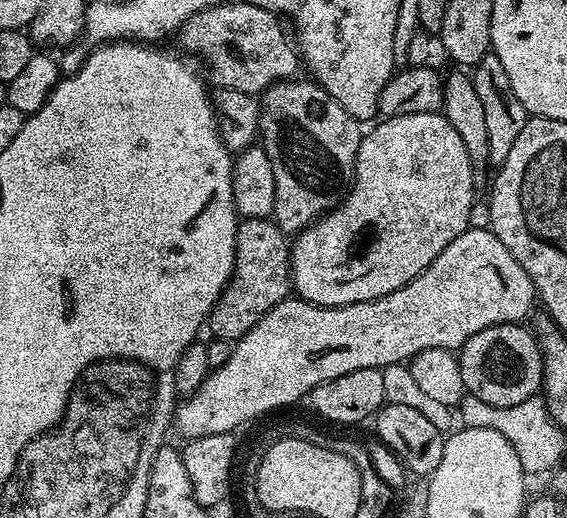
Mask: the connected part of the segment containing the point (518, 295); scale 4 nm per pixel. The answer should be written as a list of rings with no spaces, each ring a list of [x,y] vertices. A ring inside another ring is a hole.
[[[474,225],[464,233],[460,233],[460,237],[456,237],[456,241],[449,243],[438,254],[436,261],[432,261],[432,265],[428,265],[428,269],[424,269],[415,279],[408,281],[408,285],[404,285],[379,299],[364,301],[356,305],[344,305],[343,307],[321,307],[297,297],[287,297],[280,300],[273,309],[264,313],[264,317],[260,321],[256,321],[256,325],[252,325],[252,329],[248,329],[248,333],[244,333],[242,339],[233,344],[228,361],[224,365],[213,368],[206,380],[198,386],[198,390],[185,396],[177,404],[173,418],[176,427],[186,434],[187,440],[199,439],[212,433],[229,435],[237,432],[237,427],[242,427],[245,423],[250,423],[253,419],[258,419],[261,415],[276,410],[277,407],[286,407],[289,403],[296,402],[297,399],[305,400],[310,392],[316,390],[321,383],[327,383],[336,377],[344,377],[344,373],[352,373],[356,369],[372,369],[373,367],[381,369],[393,363],[406,363],[415,355],[420,354],[422,350],[442,349],[453,352],[455,349],[461,349],[468,341],[468,337],[480,333],[480,329],[488,329],[492,325],[504,325],[505,323],[521,324],[522,318],[533,309],[534,303],[536,307],[536,292],[532,281],[528,277],[528,273],[524,273],[524,269],[520,269],[520,261],[516,261],[516,257],[512,253],[508,253],[508,249],[504,249],[504,245],[495,237],[493,231],[485,226],[482,227]]]

